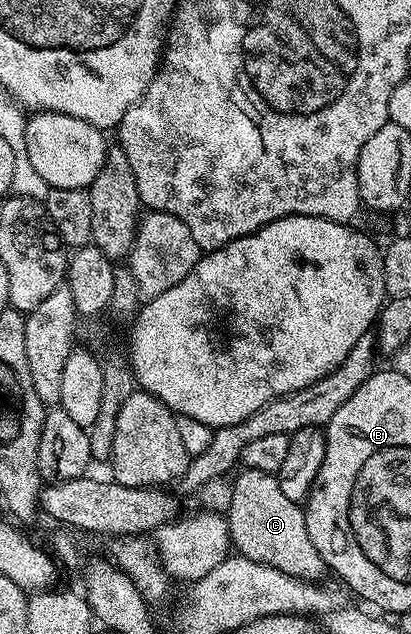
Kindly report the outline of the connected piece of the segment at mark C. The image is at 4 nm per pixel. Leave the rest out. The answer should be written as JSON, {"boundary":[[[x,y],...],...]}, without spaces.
{"boundary":[[[244,469],[241,474],[232,485],[232,502],[226,512],[228,536],[235,552],[291,577],[319,582],[326,566],[318,547],[310,543],[304,509],[284,494],[279,476],[253,469]]]}

